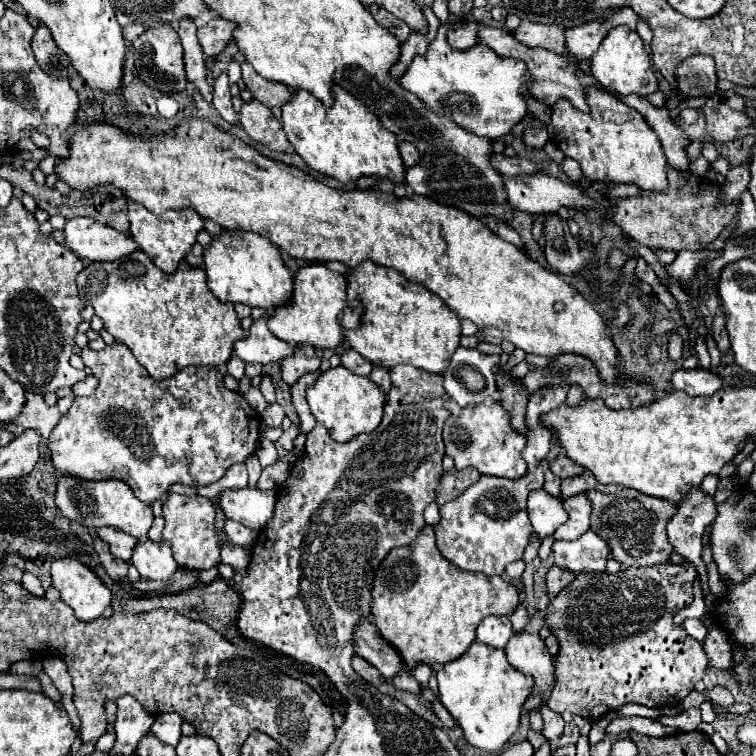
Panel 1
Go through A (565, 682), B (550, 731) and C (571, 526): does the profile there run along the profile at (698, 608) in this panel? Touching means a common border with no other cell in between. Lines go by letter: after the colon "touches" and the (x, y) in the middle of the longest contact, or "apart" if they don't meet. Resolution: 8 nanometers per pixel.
A: touches (687, 605)
B: apart
C: apart

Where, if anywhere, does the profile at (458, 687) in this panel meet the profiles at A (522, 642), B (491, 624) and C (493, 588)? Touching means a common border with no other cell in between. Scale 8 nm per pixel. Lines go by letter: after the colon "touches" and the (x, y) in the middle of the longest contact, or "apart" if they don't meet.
A: touches (519, 670)
B: touches (488, 645)
C: touches (457, 656)

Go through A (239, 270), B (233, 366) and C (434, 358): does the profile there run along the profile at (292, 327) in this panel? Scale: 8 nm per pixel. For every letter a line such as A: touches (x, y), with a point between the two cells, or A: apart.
A: touches (291, 296)
B: apart
C: touches (351, 300)

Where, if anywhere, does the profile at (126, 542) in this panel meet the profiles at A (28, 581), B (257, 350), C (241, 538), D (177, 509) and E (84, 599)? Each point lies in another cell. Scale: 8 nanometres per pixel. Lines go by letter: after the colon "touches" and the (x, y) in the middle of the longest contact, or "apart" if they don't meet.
A: apart
B: apart
C: apart
D: apart
E: apart

